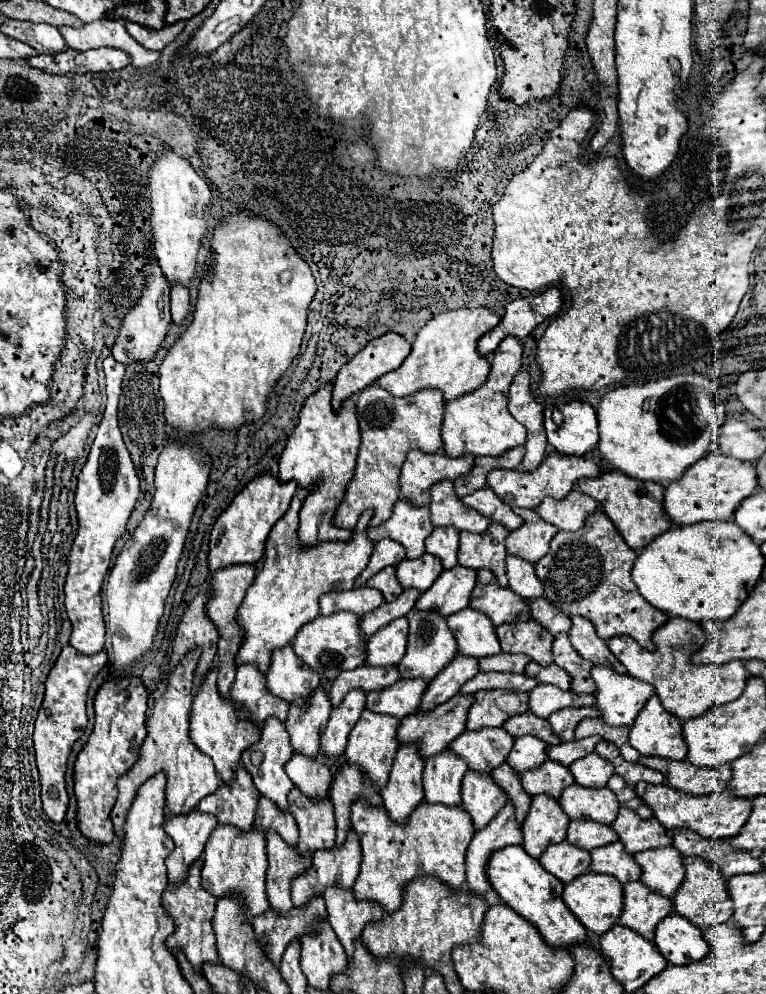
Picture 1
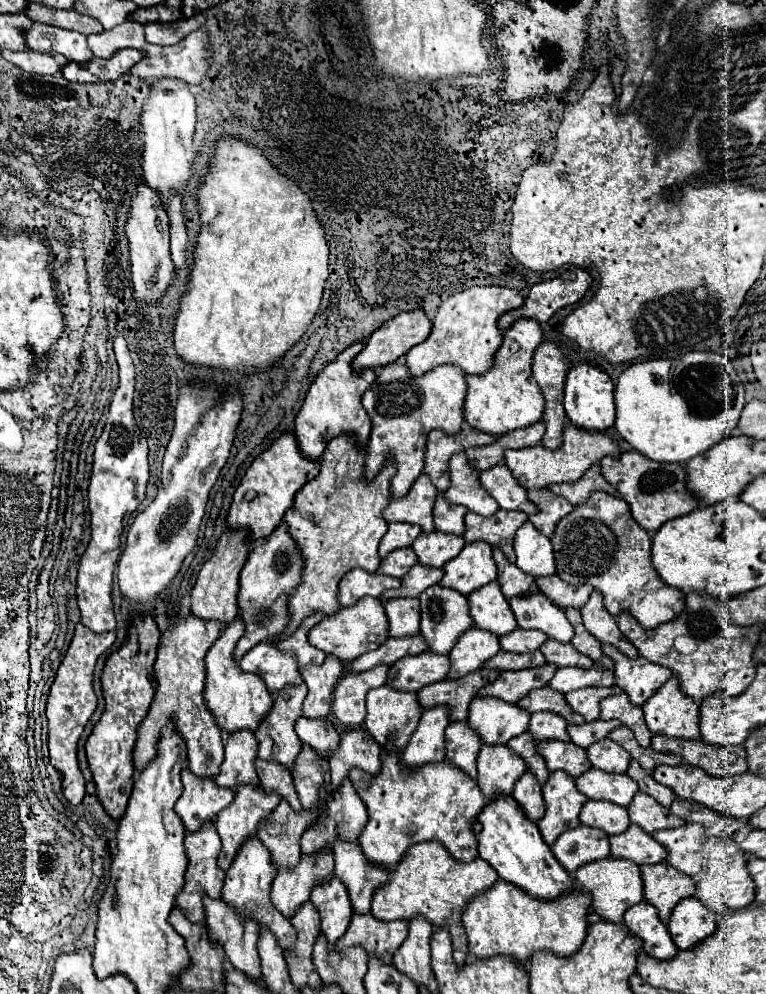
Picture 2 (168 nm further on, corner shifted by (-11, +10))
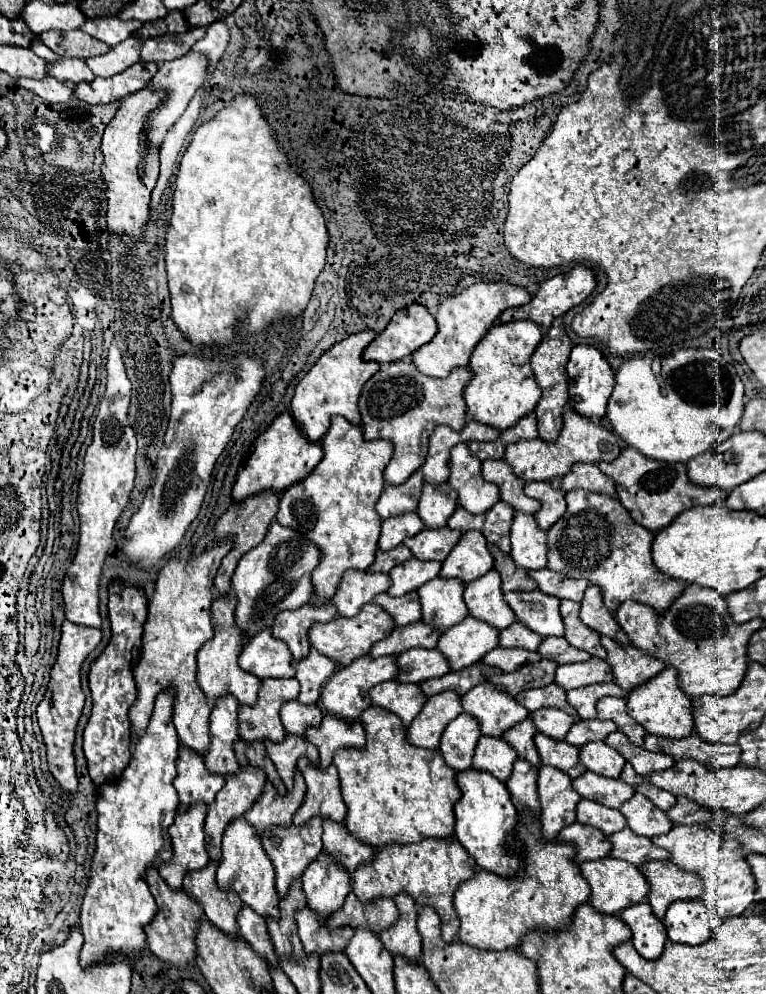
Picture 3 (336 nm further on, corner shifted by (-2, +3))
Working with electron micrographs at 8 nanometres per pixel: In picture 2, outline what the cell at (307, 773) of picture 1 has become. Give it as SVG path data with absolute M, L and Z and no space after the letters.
M300 716L296 720L296 734L298 738L312 746L320 756L328 756L328 752L336 750L340 736L334 728L334 724L328 718L306 718Z

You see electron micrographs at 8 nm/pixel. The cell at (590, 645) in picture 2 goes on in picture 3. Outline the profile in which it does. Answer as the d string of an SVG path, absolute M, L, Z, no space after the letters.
M561 601L561 617L565 623L565 639L569 645L591 653L597 659L605 659L605 649L599 643L599 635L593 629L587 629L579 617L579 603L575 601Z

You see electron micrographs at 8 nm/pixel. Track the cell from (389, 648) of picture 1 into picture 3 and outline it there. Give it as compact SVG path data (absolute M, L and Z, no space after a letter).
M415 591L403 597L391 597L387 593L381 593L373 601L393 617L395 627L405 627L421 621L421 605Z

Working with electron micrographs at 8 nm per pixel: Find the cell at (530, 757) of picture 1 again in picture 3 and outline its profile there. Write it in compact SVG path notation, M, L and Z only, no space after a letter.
M553 707L533 711L531 719L533 719L533 723L535 723L535 727L537 727L539 733L543 733L543 735L555 739L555 741L565 739L569 727L575 723L575 719L569 717L565 711L553 709Z

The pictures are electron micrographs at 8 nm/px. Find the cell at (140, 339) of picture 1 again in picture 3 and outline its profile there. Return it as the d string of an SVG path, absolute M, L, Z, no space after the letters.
M141 89L123 99L113 121L105 127L101 151L105 155L103 179L107 183L107 227L117 237L141 239L149 221L149 199L159 177L159 149L151 147L145 137L145 117L161 103L161 93Z

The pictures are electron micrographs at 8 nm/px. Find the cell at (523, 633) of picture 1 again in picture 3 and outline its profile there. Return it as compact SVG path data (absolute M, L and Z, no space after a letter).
M541 591L505 593L505 601L513 609L519 623L525 623L541 637L563 637L563 621L559 615L559 601Z

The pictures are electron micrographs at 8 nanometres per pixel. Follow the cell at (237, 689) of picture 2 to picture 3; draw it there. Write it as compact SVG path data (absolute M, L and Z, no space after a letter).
M229 593L225 597L215 599L213 605L211 605L211 613L213 613L215 637L211 641L207 641L197 653L197 683L199 683L201 691L205 693L205 697L211 699L211 701L217 701L219 697L225 697L225 695L233 695L241 705L253 707L257 703L257 693L259 693L259 687L261 687L261 679L253 677L251 673L245 673L237 665L237 657L241 653L243 639L241 639L241 633L235 625L235 617L233 617L235 595Z

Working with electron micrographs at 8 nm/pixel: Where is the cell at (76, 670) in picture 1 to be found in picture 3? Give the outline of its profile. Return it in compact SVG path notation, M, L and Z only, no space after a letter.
M71 621L63 623L61 629L61 641L59 641L59 655L57 661L51 669L51 681L47 687L47 693L43 701L37 707L37 719L41 723L41 735L47 747L47 765L55 781L61 785L63 791L75 793L77 791L77 773L75 773L75 757L73 757L73 741L75 741L75 727L81 717L83 705L85 705L85 695L81 691L81 663L85 657L97 649L101 643L101 631L93 627L83 627L75 625Z

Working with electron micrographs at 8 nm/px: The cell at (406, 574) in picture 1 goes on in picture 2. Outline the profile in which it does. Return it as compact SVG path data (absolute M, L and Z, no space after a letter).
M422 532L414 544L412 544L420 564L424 566L436 566L442 568L448 560L456 558L456 554L464 548L464 538L456 534L444 534L444 532Z

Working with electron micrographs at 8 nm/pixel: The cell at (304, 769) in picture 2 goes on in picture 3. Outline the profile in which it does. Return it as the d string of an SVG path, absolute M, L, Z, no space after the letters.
M287 735L283 743L271 743L265 745L267 747L267 755L269 759L275 763L287 791L293 789L293 777L297 773L297 761L301 757L309 759L311 765L319 765L319 753L317 749L313 749L313 745L307 739L295 737L295 735Z

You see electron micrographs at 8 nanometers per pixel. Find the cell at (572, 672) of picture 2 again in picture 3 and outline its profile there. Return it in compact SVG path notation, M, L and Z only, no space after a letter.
M591 657L585 663L559 665L557 675L555 675L555 683L563 687L565 691L597 685L597 683L611 683L611 681L613 681L611 667L603 659L595 659L595 657Z

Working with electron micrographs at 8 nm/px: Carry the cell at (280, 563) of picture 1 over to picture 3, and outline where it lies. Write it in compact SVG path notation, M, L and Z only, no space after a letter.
M333 417L329 433L321 439L323 447L323 459L321 463L313 469L313 473L303 479L301 483L295 483L289 487L281 499L279 499L279 511L277 511L277 523L291 527L295 531L307 531L307 539L317 545L321 551L321 561L313 571L313 605L325 605L333 599L335 589L347 569L359 569L365 571L373 561L377 553L377 541L381 533L381 519L375 511L375 503L385 487L383 481L383 469L387 467L393 445L389 441L365 441L361 427L351 425L343 417Z

